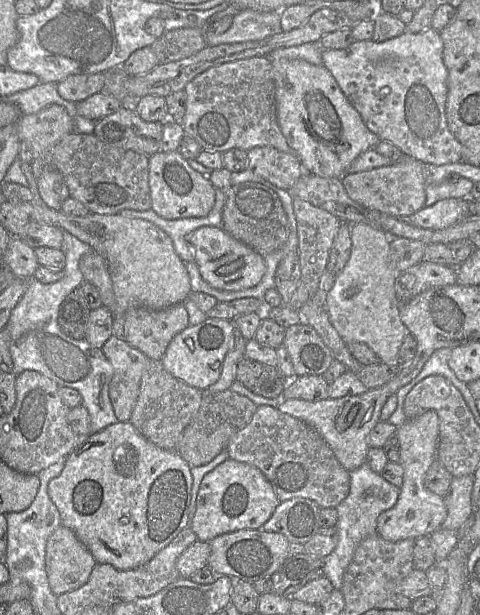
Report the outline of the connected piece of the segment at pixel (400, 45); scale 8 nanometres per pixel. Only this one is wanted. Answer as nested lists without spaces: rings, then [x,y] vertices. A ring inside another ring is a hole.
[[[429,27],[419,33],[408,33],[383,42],[354,41],[345,49],[322,51],[324,65],[336,80],[344,96],[360,114],[367,128],[380,140],[388,141],[407,155],[431,165],[462,162],[461,145],[449,130],[446,119],[448,71],[443,62],[440,33]]]

